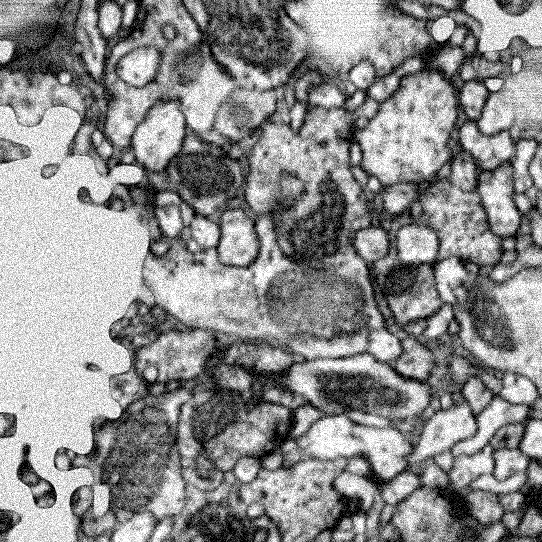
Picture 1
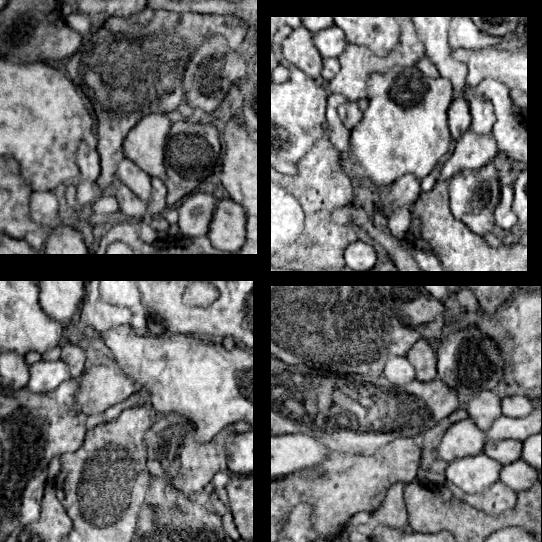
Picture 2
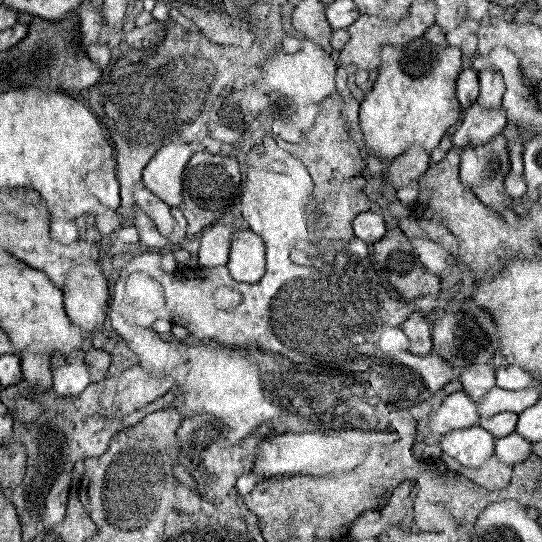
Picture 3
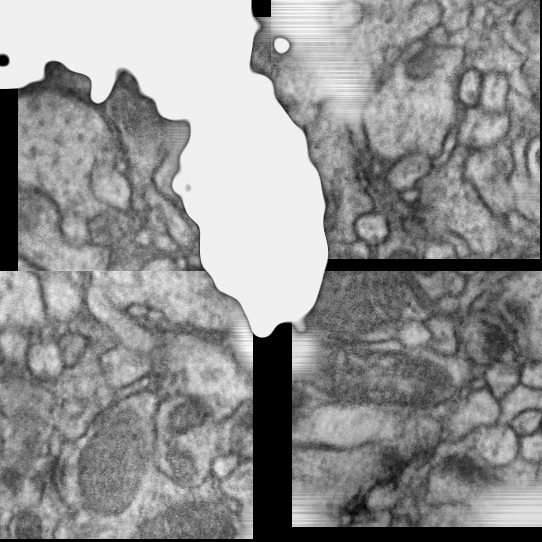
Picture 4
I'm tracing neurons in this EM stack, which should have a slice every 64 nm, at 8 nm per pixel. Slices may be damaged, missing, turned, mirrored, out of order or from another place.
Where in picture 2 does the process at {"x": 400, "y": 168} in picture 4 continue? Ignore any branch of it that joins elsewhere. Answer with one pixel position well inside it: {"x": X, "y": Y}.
{"x": 405, "y": 190}

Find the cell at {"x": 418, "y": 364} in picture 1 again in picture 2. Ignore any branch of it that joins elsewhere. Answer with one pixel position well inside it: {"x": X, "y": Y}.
{"x": 423, "y": 357}

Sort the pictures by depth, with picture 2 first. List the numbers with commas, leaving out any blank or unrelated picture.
2, 3, 4, 1

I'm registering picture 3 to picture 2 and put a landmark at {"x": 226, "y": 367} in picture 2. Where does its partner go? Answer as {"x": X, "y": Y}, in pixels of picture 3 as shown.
{"x": 251, "y": 371}

